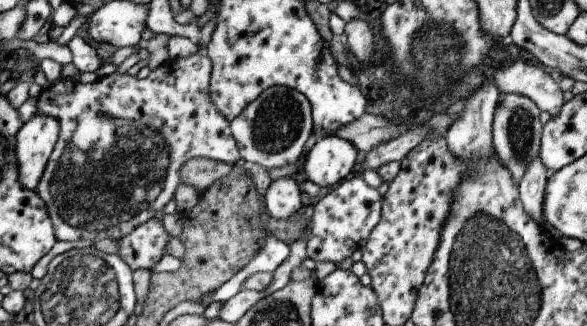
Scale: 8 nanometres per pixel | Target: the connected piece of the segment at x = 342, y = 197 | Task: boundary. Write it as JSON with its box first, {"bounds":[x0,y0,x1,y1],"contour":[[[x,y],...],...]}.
{"bounds":[307,176,382,266],"contour":[[[362,176],[347,178],[321,198],[311,216],[311,240],[307,242],[307,257],[314,262],[333,262],[339,266],[355,250],[361,250],[382,215],[382,196],[365,183]]]}

